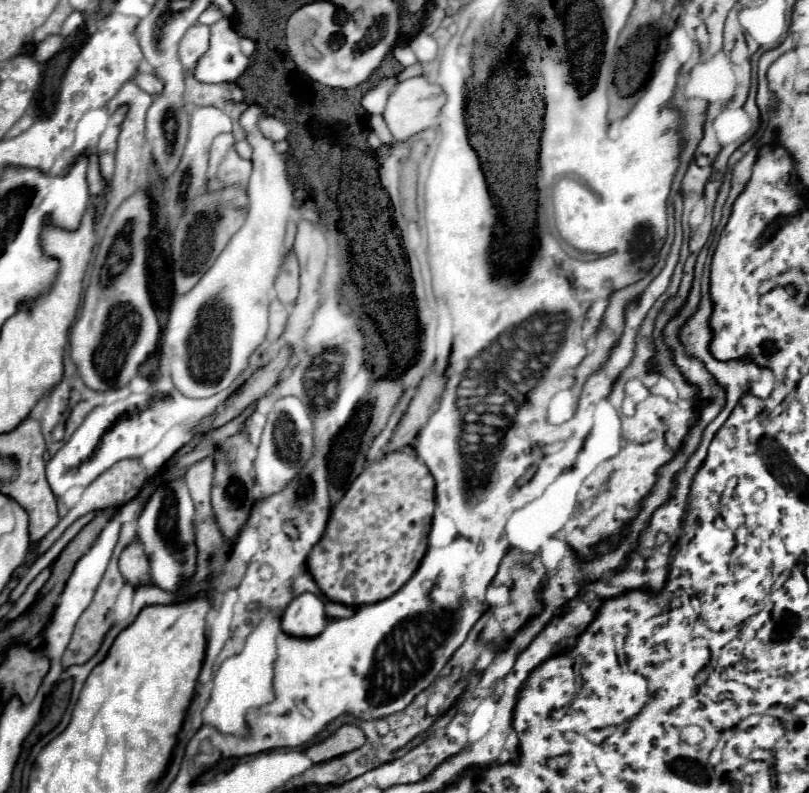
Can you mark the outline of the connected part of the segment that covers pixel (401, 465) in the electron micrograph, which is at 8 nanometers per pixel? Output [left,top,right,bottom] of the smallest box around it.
[307,453,435,607]

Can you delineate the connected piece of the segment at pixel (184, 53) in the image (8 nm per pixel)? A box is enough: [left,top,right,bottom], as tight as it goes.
[179,25,209,71]

